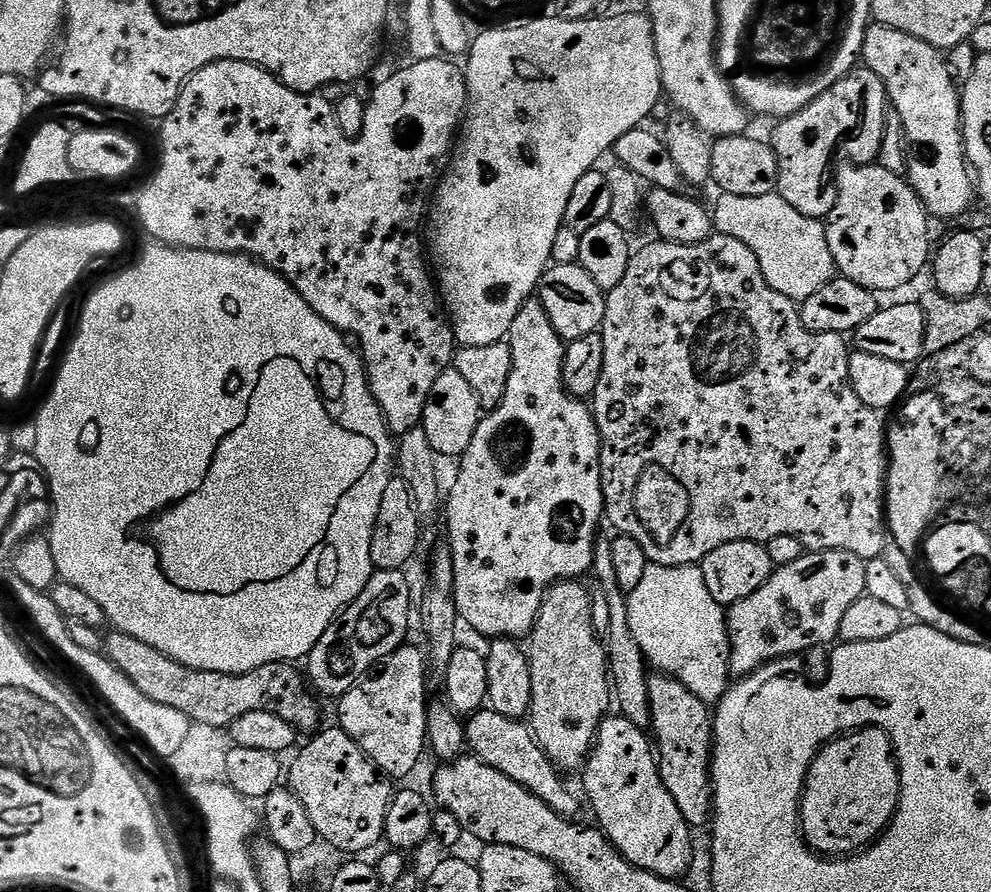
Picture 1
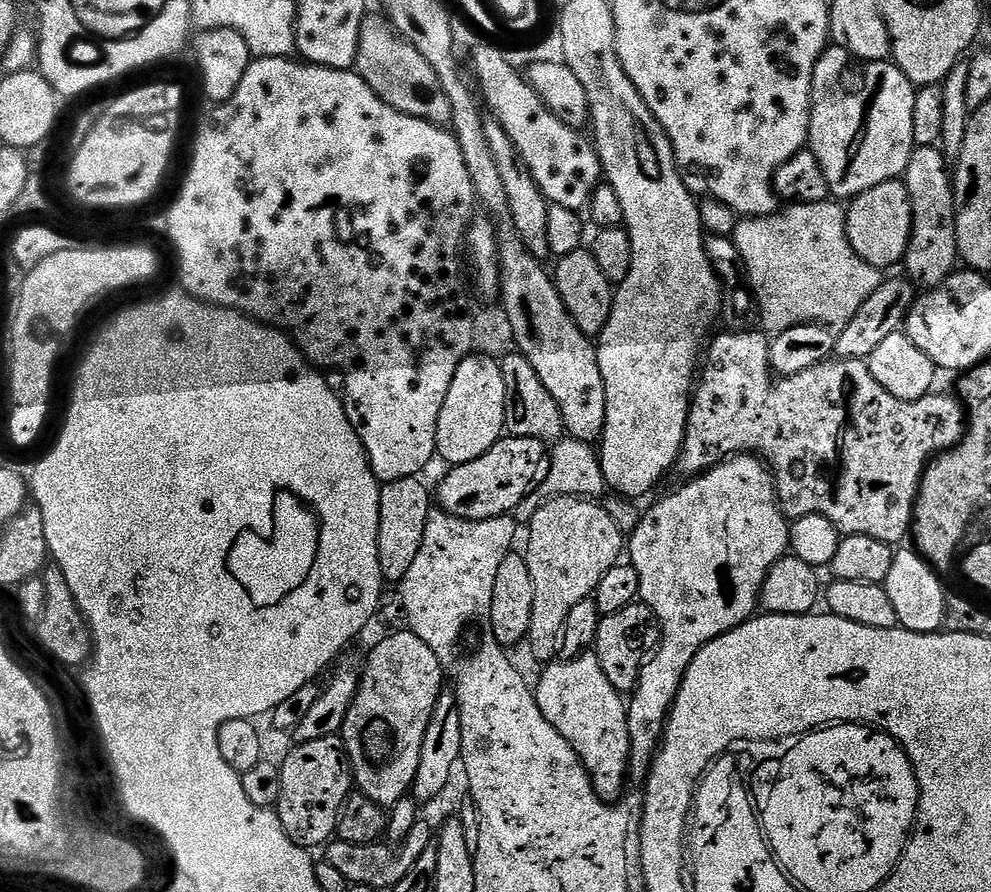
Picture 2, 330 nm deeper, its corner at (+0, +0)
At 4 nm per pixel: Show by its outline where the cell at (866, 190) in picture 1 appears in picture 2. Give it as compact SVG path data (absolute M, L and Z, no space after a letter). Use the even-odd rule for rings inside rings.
M903 179L882 182L881 193L888 192L884 200L875 191L864 192L847 205L848 241L856 256L862 258L873 268L887 269L887 264L899 265L908 252L908 242L912 238L912 203L908 187Z

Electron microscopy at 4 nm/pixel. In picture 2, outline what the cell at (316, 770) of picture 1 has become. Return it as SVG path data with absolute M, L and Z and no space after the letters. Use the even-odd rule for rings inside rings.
M334 735L305 744L297 743L295 747L285 758L284 765L278 768L280 821L284 832L301 847L324 846L336 836L336 823L348 797L354 792L344 758L346 745L339 735Z

